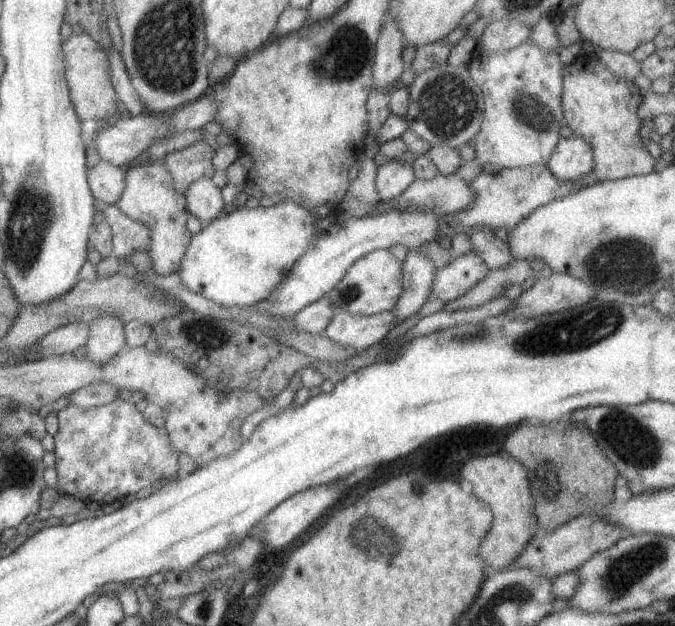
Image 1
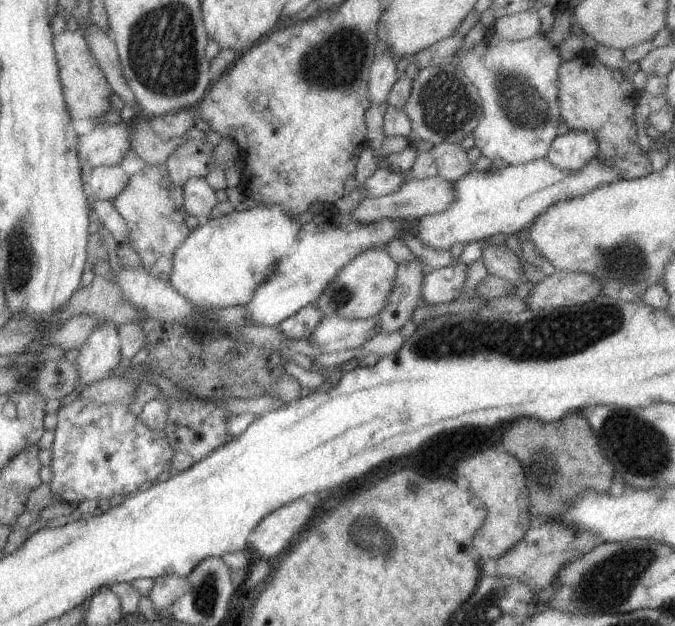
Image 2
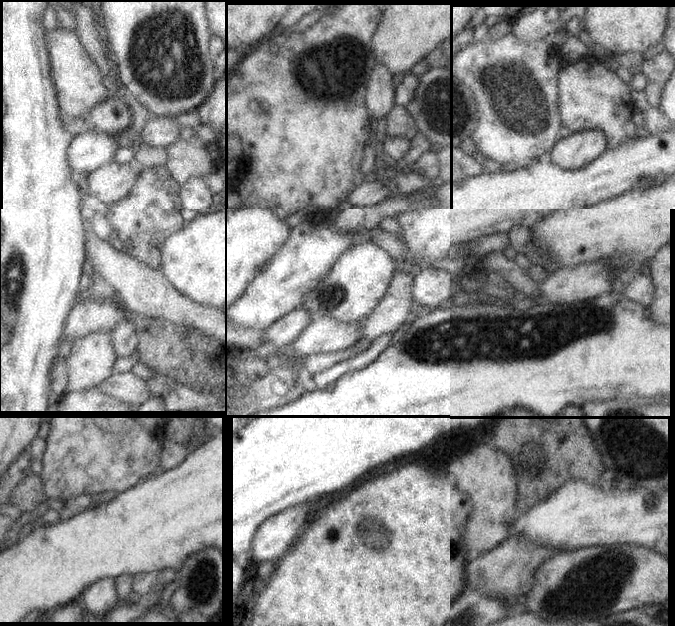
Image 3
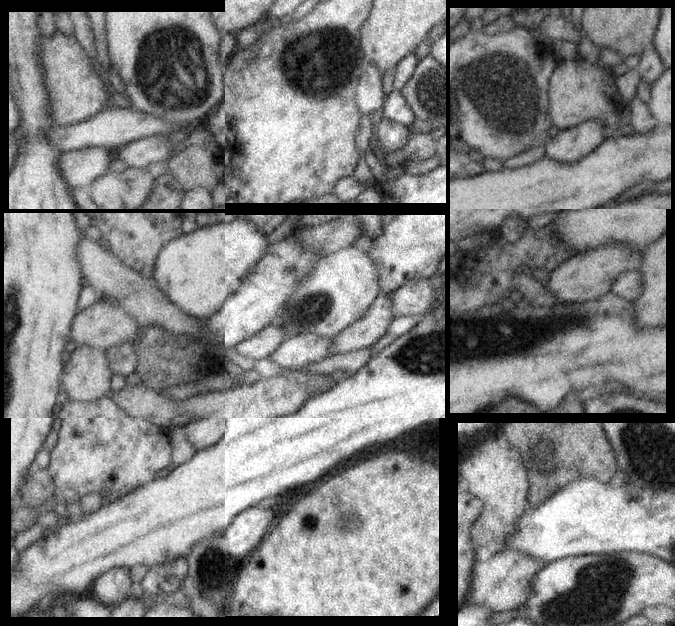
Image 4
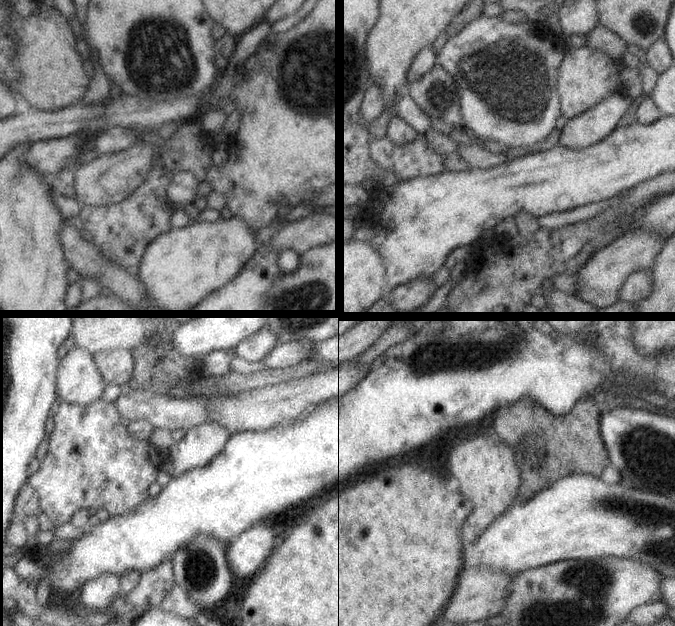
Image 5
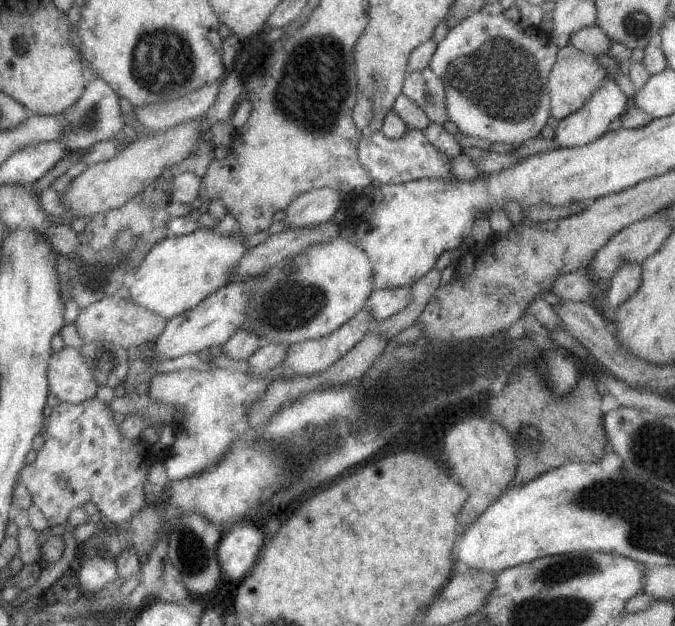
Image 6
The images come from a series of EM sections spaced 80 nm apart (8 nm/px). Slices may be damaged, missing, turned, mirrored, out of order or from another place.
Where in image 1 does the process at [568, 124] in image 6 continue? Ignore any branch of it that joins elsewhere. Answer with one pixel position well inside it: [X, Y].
[573, 159]

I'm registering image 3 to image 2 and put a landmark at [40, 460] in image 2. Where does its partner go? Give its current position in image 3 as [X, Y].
[36, 455]

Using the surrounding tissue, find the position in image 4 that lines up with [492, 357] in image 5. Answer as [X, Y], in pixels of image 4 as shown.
[481, 344]

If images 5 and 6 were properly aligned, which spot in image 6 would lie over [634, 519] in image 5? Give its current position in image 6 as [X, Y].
[633, 511]

